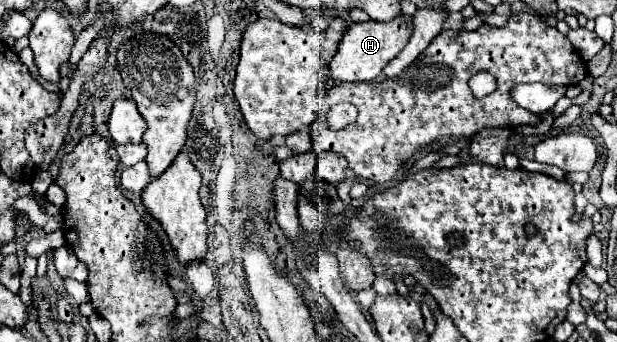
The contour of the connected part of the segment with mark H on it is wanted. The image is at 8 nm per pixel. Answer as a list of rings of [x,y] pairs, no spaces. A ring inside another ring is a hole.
[[[398,16],[390,22],[376,22],[368,20],[362,24],[350,24],[338,52],[328,64],[328,72],[324,74],[324,84],[334,86],[342,82],[372,82],[376,80],[384,66],[400,54],[412,34],[412,20],[406,16]]]

